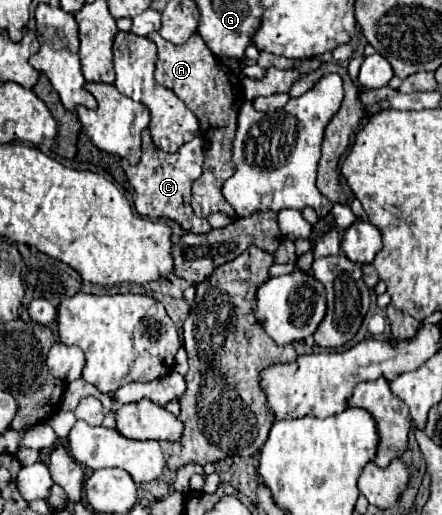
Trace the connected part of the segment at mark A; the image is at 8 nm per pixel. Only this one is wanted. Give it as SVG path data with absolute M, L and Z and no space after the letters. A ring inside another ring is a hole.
M150 33L148 37L158 47L158 63L156 63L156 75L154 75L156 81L162 87L174 91L188 105L188 109L198 117L200 131L208 141L204 173L192 185L192 193L194 193L192 209L202 217L208 217L214 211L224 211L236 217L232 211L232 205L222 197L220 189L234 171L230 161L230 145L236 133L238 109L244 103L242 81L234 71L222 65L220 59L212 55L212 51L208 51L204 39L200 39L198 33L192 35L190 41L186 41L184 45L172 45L166 39L162 39L158 33Z

